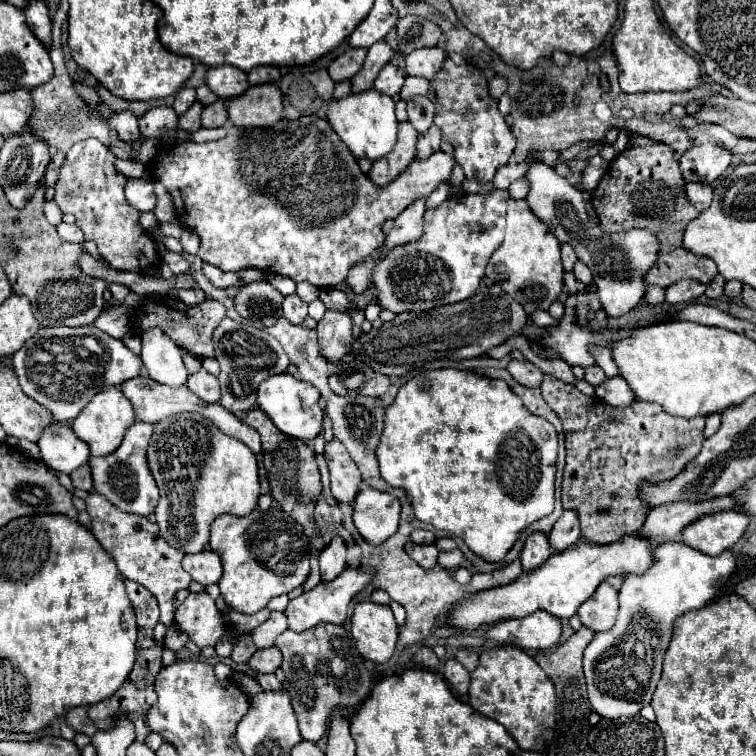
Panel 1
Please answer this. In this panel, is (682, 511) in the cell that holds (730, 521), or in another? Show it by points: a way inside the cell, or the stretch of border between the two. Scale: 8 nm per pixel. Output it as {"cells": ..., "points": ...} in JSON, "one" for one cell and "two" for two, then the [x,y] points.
{"cells":"two","points":[[681,541],[684,528],[699,521],[700,518],[720,513],[721,511],[737,509]]}

